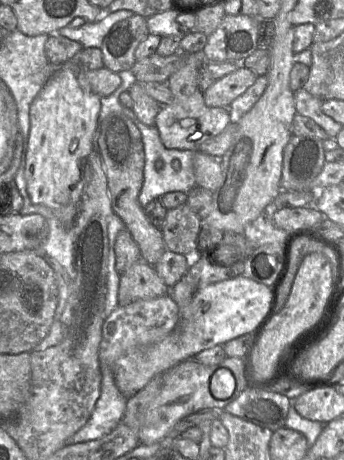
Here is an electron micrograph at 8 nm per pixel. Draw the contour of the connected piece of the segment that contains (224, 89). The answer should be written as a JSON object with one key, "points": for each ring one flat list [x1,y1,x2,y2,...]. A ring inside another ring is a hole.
{"points":[[243,65,216,80,205,92,204,102,209,107,229,108,257,79,257,75]]}

